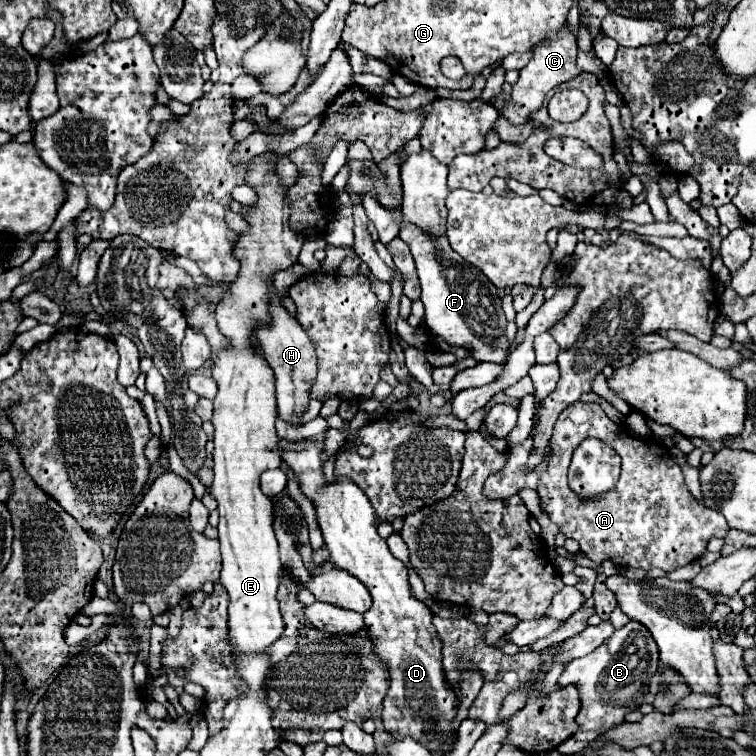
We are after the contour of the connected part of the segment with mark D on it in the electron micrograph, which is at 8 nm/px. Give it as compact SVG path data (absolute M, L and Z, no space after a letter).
M315 438L295 440L291 444L299 446L299 450L285 450L279 446L281 460L295 474L301 492L315 506L315 516L331 562L359 578L373 598L373 604L363 618L375 642L373 652L383 658L391 672L391 686L383 700L385 730L395 736L411 736L427 750L437 750L443 744L443 754L447 754L455 740L449 722L457 714L457 696L445 682L441 642L431 624L431 610L413 596L405 564L391 554L385 538L379 536L377 514L363 490L353 482L347 482L347 478L325 482L323 450Z

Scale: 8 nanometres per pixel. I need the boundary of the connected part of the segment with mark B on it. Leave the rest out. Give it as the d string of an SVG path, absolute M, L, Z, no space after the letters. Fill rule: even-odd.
M629 620L591 654L571 660L559 678L559 686L579 684L581 712L577 714L577 724L581 730L597 730L603 736L611 728L623 724L625 716L645 702L645 696L649 694L649 680L657 668L659 650L651 632L643 624Z

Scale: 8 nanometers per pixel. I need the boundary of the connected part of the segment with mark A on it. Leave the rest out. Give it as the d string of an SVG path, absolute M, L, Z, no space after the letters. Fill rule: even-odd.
M575 402L575 404L567 406L555 422L551 446L553 446L553 456L551 456L549 468L547 468L547 472L543 472L543 476L539 480L541 508L547 512L547 516L555 524L559 524L559 530L567 538L573 538L579 542L581 552L587 558L591 558L593 562L611 560L619 568L627 568L627 566L643 568L643 570L663 568L665 572L669 572L669 570L675 570L679 566L699 560L703 556L703 552L707 550L707 542L711 538L725 538L729 526L727 526L723 514L699 504L699 500L695 500L691 496L691 492L685 484L683 472L681 472L679 464L671 458L667 448L661 446L657 440L635 438L635 434L631 434L623 424L617 424L611 418L607 418L607 414L601 410L599 404ZM585 438L599 438L599 440L607 442L623 460L621 478L615 484L615 488L593 500L579 500L567 484L567 466L571 462L571 454Z

